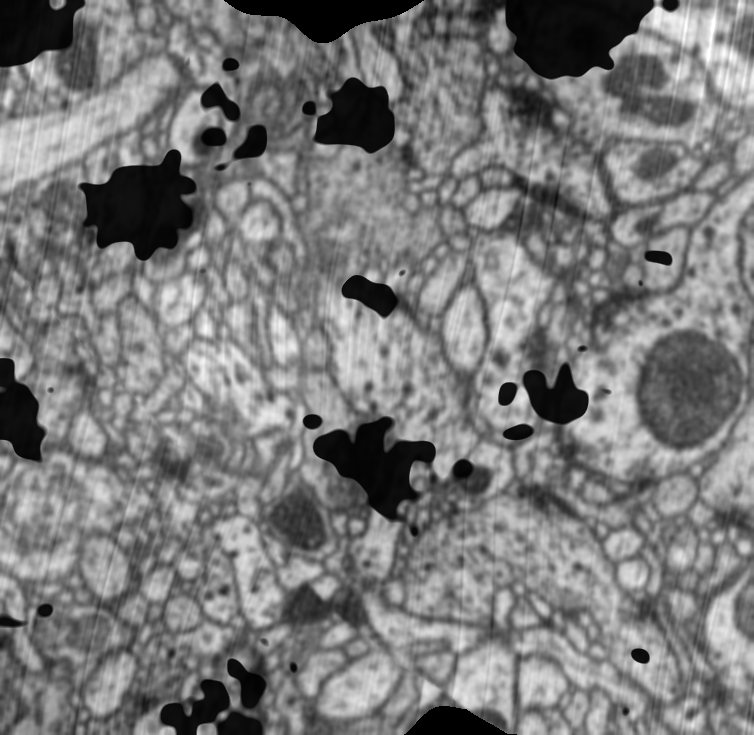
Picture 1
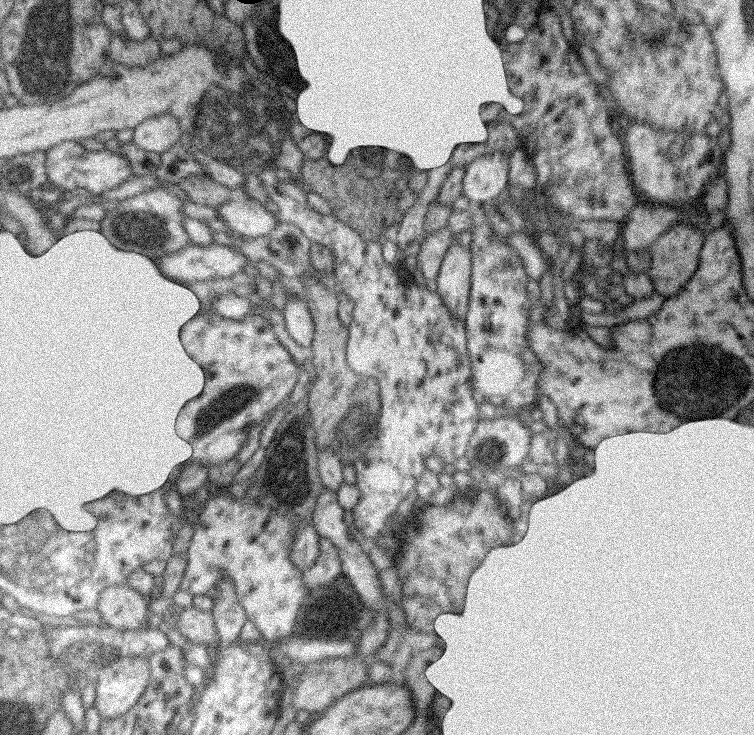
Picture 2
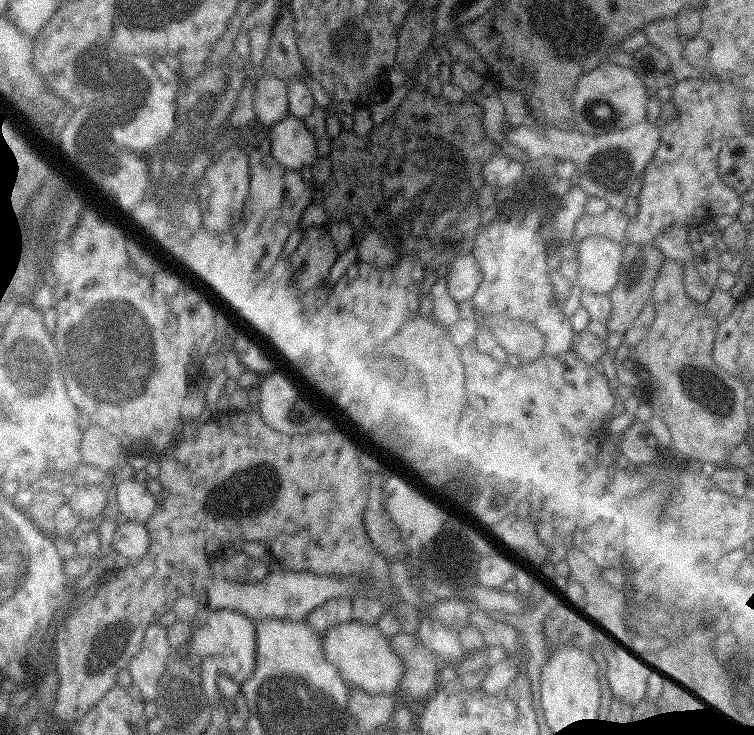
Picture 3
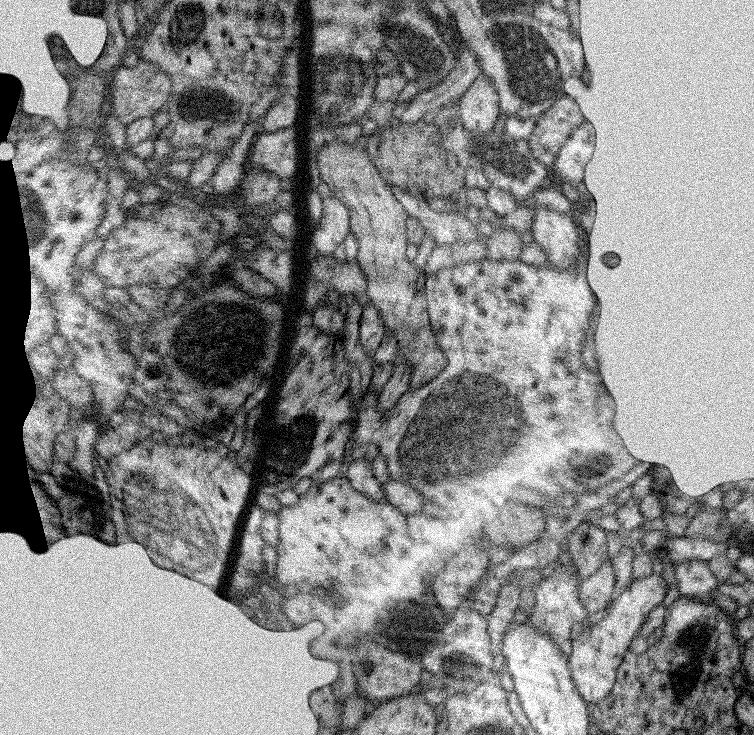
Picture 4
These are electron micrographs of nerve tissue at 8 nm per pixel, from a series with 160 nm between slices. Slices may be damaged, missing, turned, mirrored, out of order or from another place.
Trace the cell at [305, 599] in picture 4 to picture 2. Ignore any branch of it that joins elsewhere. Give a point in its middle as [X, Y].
[196, 626]

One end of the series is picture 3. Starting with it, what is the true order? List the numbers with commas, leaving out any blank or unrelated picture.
3, 1, 2, 4

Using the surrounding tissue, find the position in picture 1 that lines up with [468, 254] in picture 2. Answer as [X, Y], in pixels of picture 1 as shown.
[485, 271]

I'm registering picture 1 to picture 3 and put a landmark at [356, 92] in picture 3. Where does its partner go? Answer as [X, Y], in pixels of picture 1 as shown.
[424, 166]

